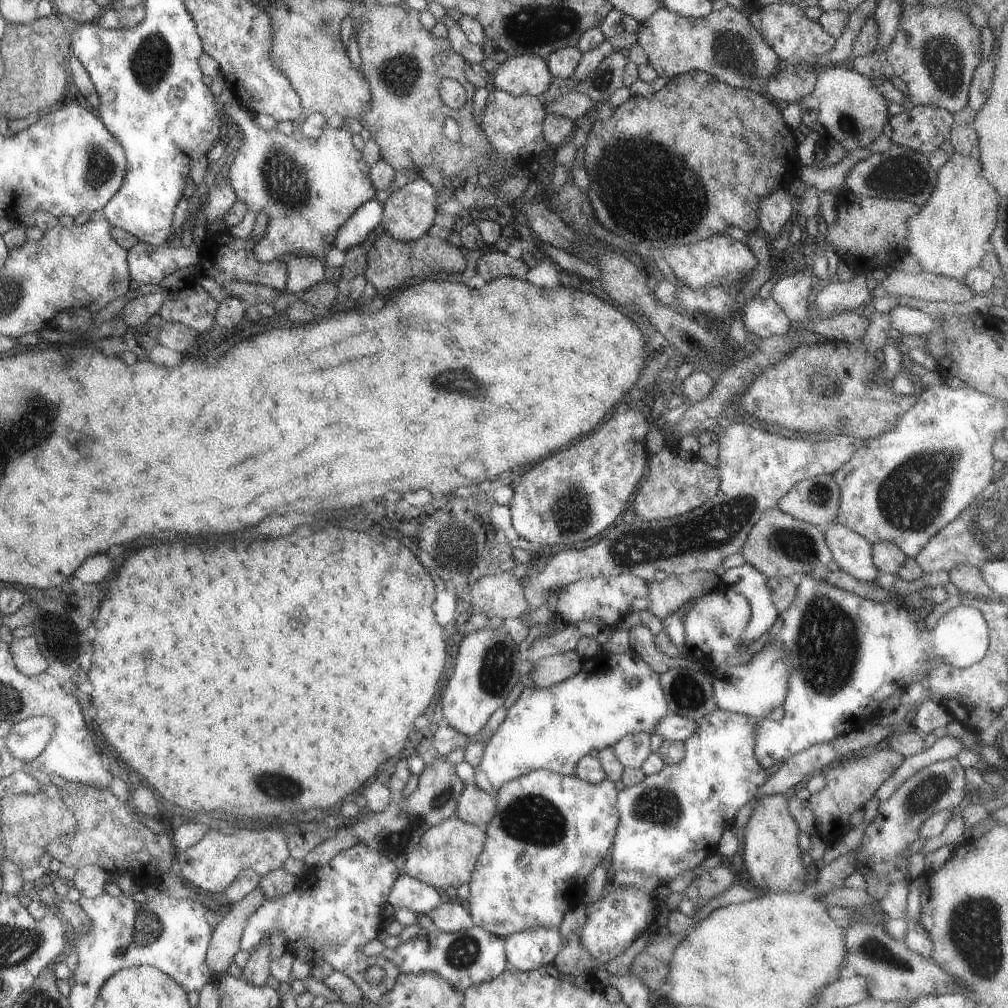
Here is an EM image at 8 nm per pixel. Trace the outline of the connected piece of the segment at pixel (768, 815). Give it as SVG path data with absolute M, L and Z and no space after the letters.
M782 794L761 796L747 822L743 826L741 860L747 872L749 885L771 892L801 892L805 882L805 866L801 864L801 854L797 848L798 826L793 816L787 812L787 798Z

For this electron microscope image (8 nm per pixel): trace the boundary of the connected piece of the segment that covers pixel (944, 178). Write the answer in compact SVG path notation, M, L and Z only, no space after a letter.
M957 152L949 155L936 170L929 198L917 214L907 218L905 249L923 271L961 281L968 270L978 266L988 249L988 238L995 228L997 194L983 180L978 158Z

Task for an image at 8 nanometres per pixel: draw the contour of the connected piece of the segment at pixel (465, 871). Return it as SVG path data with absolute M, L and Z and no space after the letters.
M455 815L450 816L429 827L421 835L417 846L405 857L402 873L440 891L449 886L456 889L468 882L477 856L483 850L483 842L485 834L482 829L474 824L461 822Z

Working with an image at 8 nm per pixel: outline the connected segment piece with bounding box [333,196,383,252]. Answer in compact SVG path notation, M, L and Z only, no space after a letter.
M375 196L359 206L337 230L333 247L345 252L353 246L361 245L367 234L381 222L382 210L383 205L377 202Z

